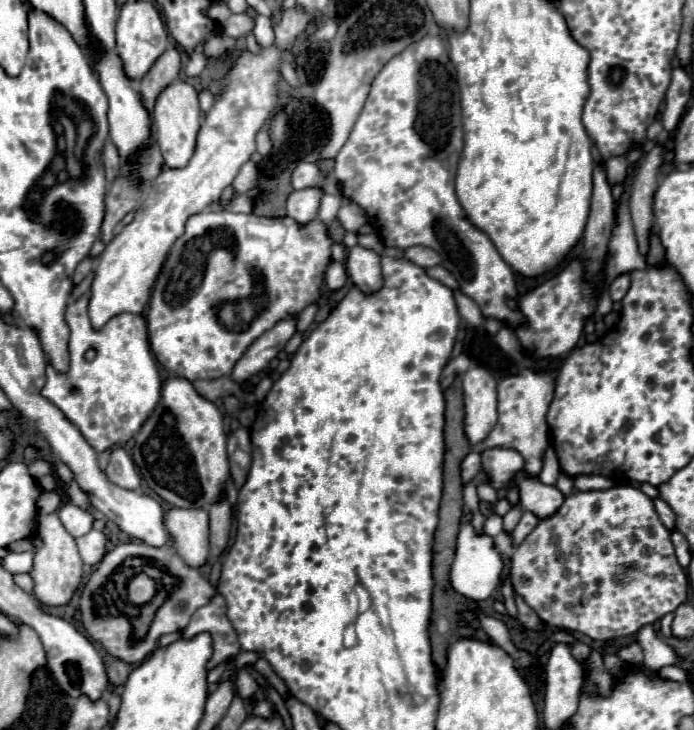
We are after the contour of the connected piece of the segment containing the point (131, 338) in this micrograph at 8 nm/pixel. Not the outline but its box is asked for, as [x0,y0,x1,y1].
[41,294,161,452]

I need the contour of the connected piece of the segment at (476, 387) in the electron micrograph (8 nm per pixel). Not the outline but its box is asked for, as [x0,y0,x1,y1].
[463,366,497,446]

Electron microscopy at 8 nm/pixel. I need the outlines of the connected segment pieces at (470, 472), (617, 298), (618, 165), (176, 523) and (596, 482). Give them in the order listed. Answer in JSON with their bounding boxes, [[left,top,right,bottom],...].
[[461,451,481,484],[609,274,631,302],[605,156,627,182],[165,508,209,568],[575,474,613,490]]

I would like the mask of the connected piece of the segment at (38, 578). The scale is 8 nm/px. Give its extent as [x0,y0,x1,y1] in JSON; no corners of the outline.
[33,514,83,606]

